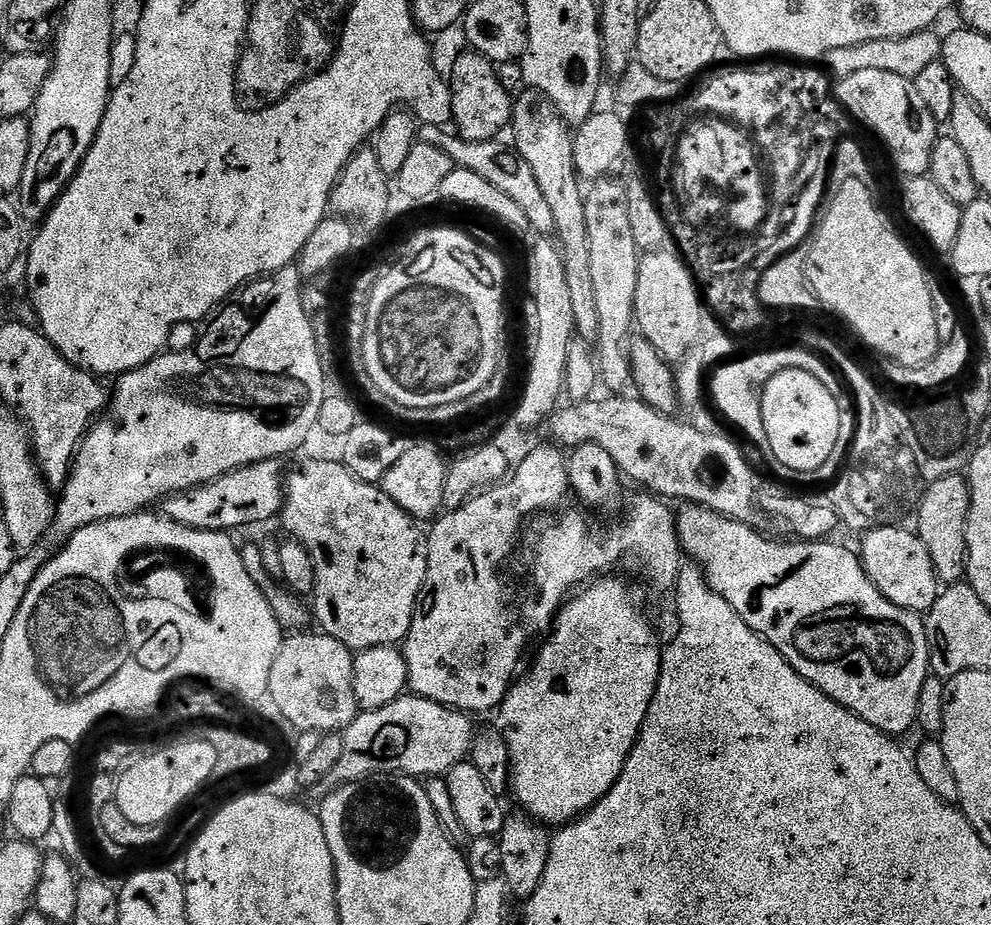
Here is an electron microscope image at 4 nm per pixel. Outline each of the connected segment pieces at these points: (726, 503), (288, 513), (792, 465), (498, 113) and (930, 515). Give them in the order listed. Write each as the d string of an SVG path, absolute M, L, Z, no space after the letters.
M612 394L607 397L609 400L583 399L580 403L569 403L569 408L561 407L550 417L553 436L551 439L564 450L571 450L586 443L602 446L602 450L606 450L606 454L614 458L617 469L627 479L629 476L634 483L642 484L646 487L643 489L665 501L680 499L680 502L708 508L711 512L717 512L720 516L737 520L757 530L763 529L764 523L769 523L770 517L761 508L758 499L756 472L748 468L743 450L734 441L727 440L716 432L703 432L692 424L679 424L678 421L672 420L676 418L671 415L655 412L643 400L629 396Z
M339 459L336 460L308 460L297 472L289 471L286 476L286 495L282 509L282 521L287 535L299 542L310 554L314 566L314 586L316 587L314 599L314 620L321 624L322 632L327 636L333 636L351 650L363 650L365 648L377 648L387 644L396 646L408 637L408 631L412 625L412 616L416 613L416 599L420 596L422 582L426 578L426 566L428 565L428 542L426 532L417 521L384 493L383 487L362 482Z
M782 370L774 374L760 394L762 406L762 422L766 426L766 438L770 450L774 450L774 458L779 467L789 468L792 474L797 472L813 472L830 458L834 444L838 441L839 412L837 393L823 384L821 377L806 370Z
M464 50L454 64L452 84L450 80L452 122L455 131L466 141L495 139L500 134L499 131L505 131L511 123L514 102L494 71L491 61L471 50Z
M963 475L938 478L923 489L914 512L915 531L930 554L930 562L934 562L937 581L945 585L963 581L966 576L968 547L964 541L964 527L968 521L971 497L967 479Z

